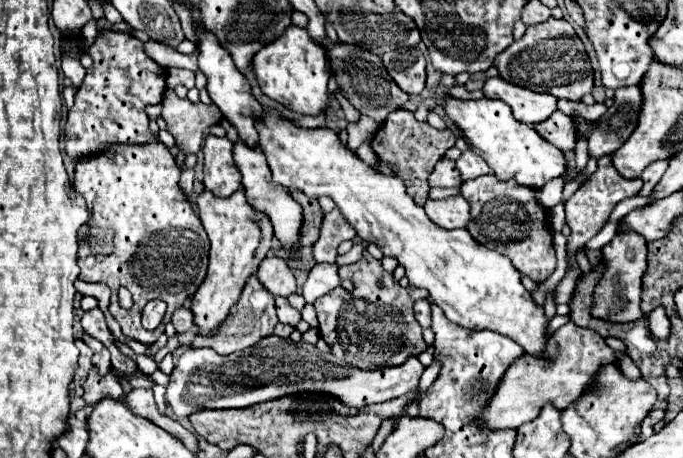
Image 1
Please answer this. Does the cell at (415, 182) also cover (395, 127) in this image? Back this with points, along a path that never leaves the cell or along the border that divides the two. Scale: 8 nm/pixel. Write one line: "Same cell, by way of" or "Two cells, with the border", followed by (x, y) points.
Same cell, by way of (409, 176)

